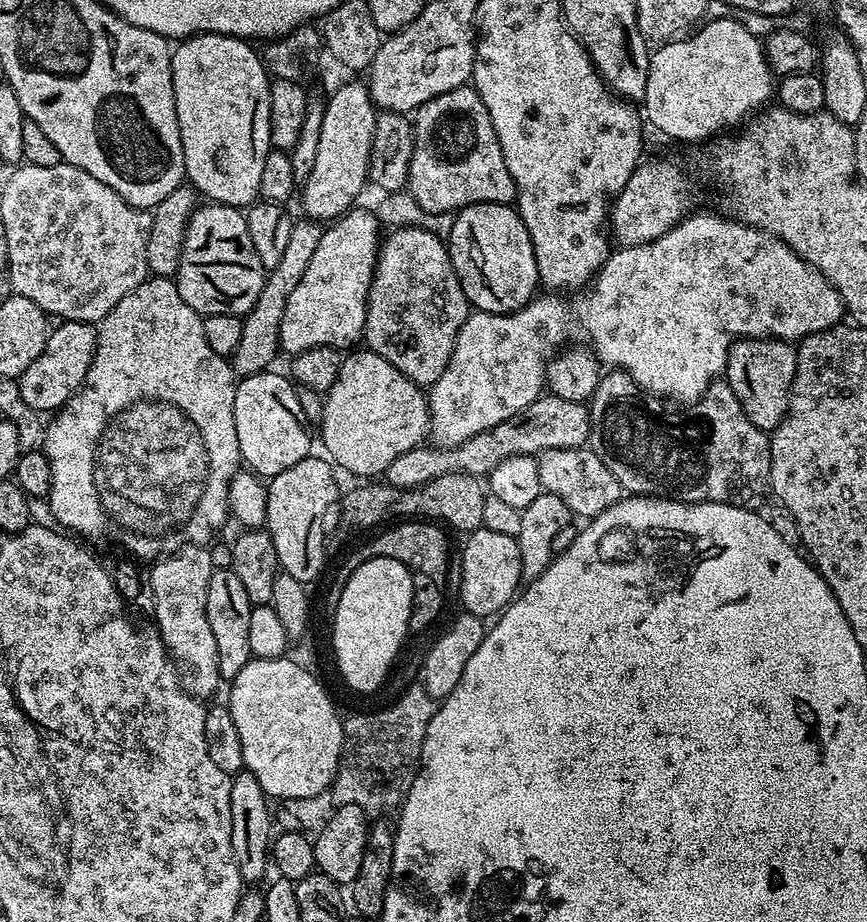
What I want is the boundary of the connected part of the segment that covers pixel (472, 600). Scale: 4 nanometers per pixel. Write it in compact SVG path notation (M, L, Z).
M483 526L467 533L464 549L460 552L460 600L464 603L463 611L469 616L481 618L495 617L512 603L522 588L522 554L518 550L515 536L498 534Z

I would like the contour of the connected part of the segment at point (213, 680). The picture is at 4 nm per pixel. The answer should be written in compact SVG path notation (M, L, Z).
M189 546L157 559L146 579L147 587L152 587L152 608L156 611L158 635L176 666L180 685L197 698L214 695L216 687L222 684L218 646L214 642L214 630L210 630L210 618L206 618L206 590L210 586L214 563L204 548L207 547Z

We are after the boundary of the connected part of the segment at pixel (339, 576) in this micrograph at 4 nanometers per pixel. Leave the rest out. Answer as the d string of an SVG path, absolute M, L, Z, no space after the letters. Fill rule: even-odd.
M427 519L408 520L405 524L396 524L393 528L385 530L381 536L373 538L369 544L364 544L361 548L356 548L353 552L348 552L340 560L340 565L332 572L331 584L333 589L339 590L344 587L344 583L366 562L375 556L382 558L394 558L408 567L409 572L426 574L426 578L434 578L434 582L441 586L447 585L448 580L448 540L444 537L445 529L439 523L429 522Z

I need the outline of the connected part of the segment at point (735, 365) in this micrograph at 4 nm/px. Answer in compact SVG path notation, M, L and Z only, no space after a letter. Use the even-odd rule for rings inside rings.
M736 340L730 346L728 351L728 366L726 369L726 379L730 390L734 390L734 398L738 398L738 402L742 406L742 410L746 410L746 418L750 418L750 422L754 422L754 426L758 426L766 433L771 433L782 422L782 418L788 409L788 400L792 397L792 383L794 382L794 374L796 373L796 348L787 340Z

